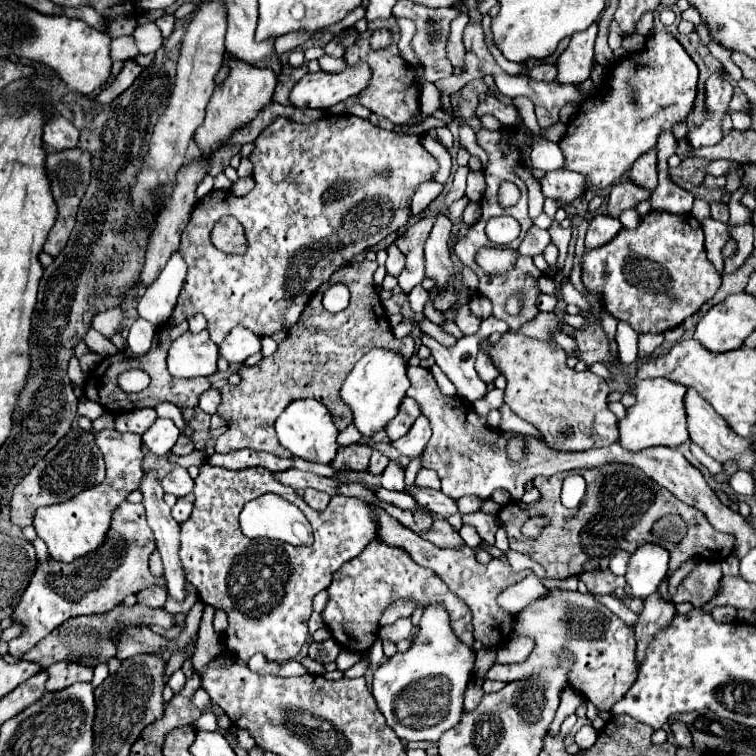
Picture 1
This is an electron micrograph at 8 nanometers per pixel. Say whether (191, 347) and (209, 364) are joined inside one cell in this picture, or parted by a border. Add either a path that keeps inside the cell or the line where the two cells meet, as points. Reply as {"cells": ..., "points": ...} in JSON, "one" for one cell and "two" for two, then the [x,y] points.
{"cells":"one","points":[[195,362]]}

